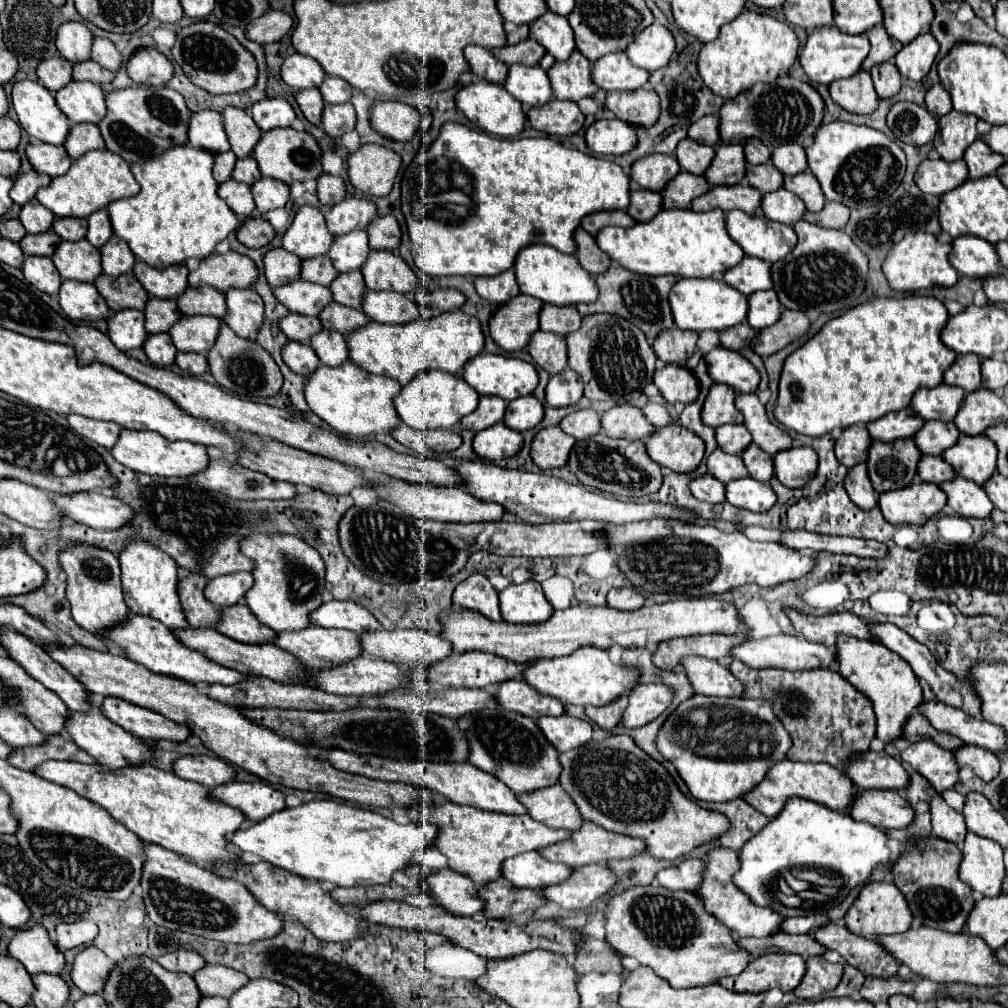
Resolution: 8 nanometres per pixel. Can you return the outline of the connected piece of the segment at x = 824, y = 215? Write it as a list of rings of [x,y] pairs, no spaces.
[[[825,203],[823,209],[819,213],[811,213],[807,211],[803,215],[805,221],[817,223],[821,227],[831,227],[831,229],[843,229],[847,225],[849,219],[849,209],[843,207],[841,203]]]

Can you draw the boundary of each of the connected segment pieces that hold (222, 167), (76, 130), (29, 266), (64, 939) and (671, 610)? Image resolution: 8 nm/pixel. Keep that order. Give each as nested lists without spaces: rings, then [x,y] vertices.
[[[231,151],[225,153],[215,153],[215,165],[213,165],[213,177],[217,183],[223,183],[231,179],[231,171],[235,167],[235,155]]]
[[[77,123],[69,129],[69,135],[63,143],[67,155],[71,159],[79,159],[91,149],[103,149],[103,137],[99,135],[99,127],[93,123]]]
[[[25,257],[21,271],[25,275],[25,281],[37,287],[39,291],[49,293],[49,295],[59,293],[61,275],[59,271],[55,271],[51,257]]]
[[[75,921],[57,925],[55,943],[59,949],[75,949],[91,945],[97,937],[97,925],[93,921]]]
[[[679,599],[667,603],[645,605],[635,611],[619,611],[611,607],[569,607],[565,611],[555,611],[547,623],[535,623],[535,627],[515,627],[513,623],[491,623],[481,615],[471,611],[453,611],[441,615],[445,625],[443,637],[453,643],[453,651],[487,651],[493,655],[503,655],[515,663],[527,663],[543,657],[563,657],[571,655],[579,647],[591,645],[599,649],[609,649],[611,645],[629,647],[651,647],[661,641],[689,635],[705,633],[749,633],[749,627],[739,623],[737,609],[723,599]]]

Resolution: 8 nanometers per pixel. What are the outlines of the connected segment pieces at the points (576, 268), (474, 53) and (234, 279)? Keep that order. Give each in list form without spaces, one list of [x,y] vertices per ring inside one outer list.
[[[527,245],[515,257],[513,271],[519,283],[521,293],[541,299],[551,305],[577,305],[577,303],[593,303],[597,297],[595,279],[583,271],[575,255],[567,255],[551,249],[549,245]]]
[[[467,45],[463,49],[465,59],[471,67],[471,71],[491,83],[503,83],[503,79],[507,77],[507,65],[503,65],[499,59],[493,57],[493,53],[489,49],[483,49],[479,45]]]
[[[229,251],[225,255],[213,253],[207,259],[201,259],[199,267],[189,273],[189,285],[211,285],[217,291],[225,293],[231,287],[247,289],[255,281],[257,269],[249,257]]]

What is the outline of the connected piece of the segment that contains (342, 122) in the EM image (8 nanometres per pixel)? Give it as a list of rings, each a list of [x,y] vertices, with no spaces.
[[[327,103],[323,107],[323,115],[321,115],[321,125],[323,131],[329,137],[341,137],[347,131],[355,129],[355,109],[351,103],[339,103],[339,105],[331,105]]]

